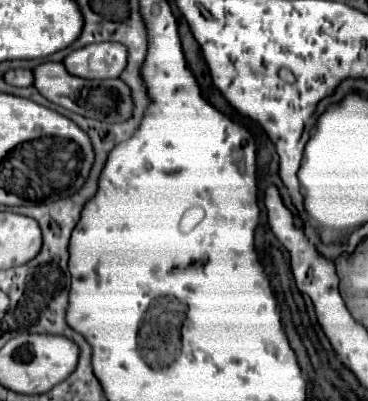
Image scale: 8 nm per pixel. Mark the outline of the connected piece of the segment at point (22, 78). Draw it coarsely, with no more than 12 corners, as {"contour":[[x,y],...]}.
{"contour":[[30,70],[6,72],[4,80],[12,86],[32,86],[34,74]]}

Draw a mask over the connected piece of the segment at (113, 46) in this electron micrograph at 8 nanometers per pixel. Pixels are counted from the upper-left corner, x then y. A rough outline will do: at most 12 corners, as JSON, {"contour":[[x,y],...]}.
{"contour":[[118,42],[88,44],[66,56],[74,76],[118,78],[128,48]]}

